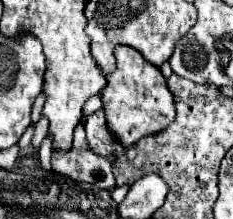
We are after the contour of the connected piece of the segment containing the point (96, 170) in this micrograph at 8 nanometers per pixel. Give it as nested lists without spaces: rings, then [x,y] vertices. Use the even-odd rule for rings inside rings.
[[[79,123],[75,127],[71,149],[67,149],[67,151],[53,149],[51,167],[55,173],[69,175],[75,181],[93,183],[93,185],[105,187],[105,189],[115,187],[115,177],[111,173],[111,159],[99,157],[87,147],[85,123]]]

